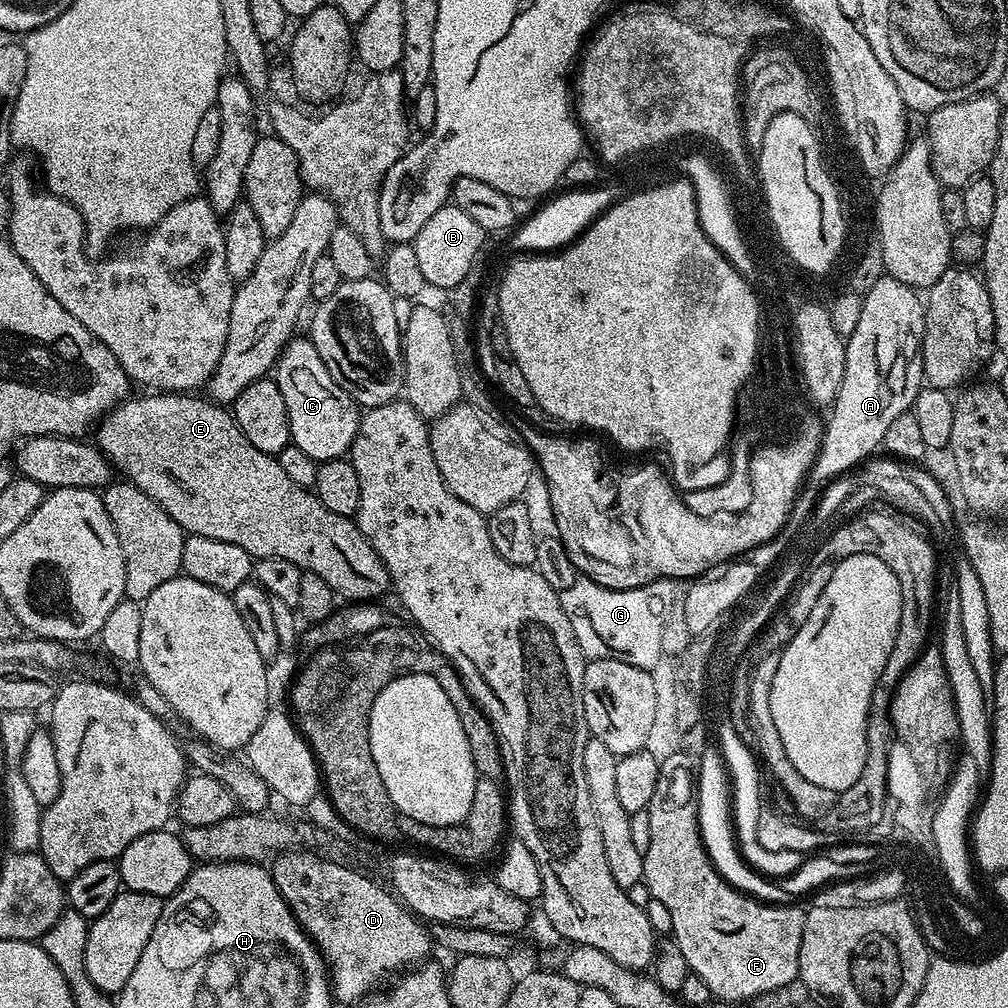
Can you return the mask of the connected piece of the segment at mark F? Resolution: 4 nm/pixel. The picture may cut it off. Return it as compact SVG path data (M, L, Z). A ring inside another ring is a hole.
M684 750L672 752L660 760L658 786L654 789L654 798L650 798L647 811L650 846L643 852L643 883L648 884L647 895L670 910L670 936L688 963L689 973L702 978L702 982L706 982L706 990L710 990L717 1001L752 1002L767 991L777 990L799 977L804 908L753 899L733 888L716 872L699 832L697 767L697 761Z

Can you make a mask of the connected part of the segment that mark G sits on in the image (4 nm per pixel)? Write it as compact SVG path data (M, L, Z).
M578 578L560 592L562 610L570 618L574 638L588 660L617 660L630 666L656 670L665 659L662 630L670 611L663 583L640 588L607 588L587 578Z

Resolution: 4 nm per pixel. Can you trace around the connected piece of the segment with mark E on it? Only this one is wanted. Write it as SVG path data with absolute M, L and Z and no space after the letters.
M196 394L144 395L148 396L134 397L135 395L133 395L131 398L121 400L103 420L99 421L98 427L95 429L95 432L97 432L94 443L104 453L104 457L110 461L113 469L119 475L120 472L124 475L121 477L126 478L127 483L132 484L138 490L142 490L154 503L162 506L162 510L166 510L166 514L170 514L170 518L174 518L174 522L178 522L178 526L182 526L187 535L218 538L218 542L234 542L238 546L242 546L242 550L246 550L256 560L270 558L271 556L286 558L286 562L294 562L294 566L298 566L304 572L318 574L318 578L322 578L322 582L326 582L326 586L330 586L330 590L336 593L337 597L348 602L376 602L381 599L379 596L384 591L389 591L390 581L386 566L382 562L382 558L378 558L374 546L370 546L370 542L362 534L362 530L357 526L355 519L342 514L334 514L334 510L326 510L326 506L322 506L322 502L316 497L315 491L298 486L298 482L293 482L284 473L277 457L267 456L262 450L258 450L258 446L250 446L246 434L242 434L242 430L236 424L235 416L227 407L221 406L208 398L199 400L199 395Z

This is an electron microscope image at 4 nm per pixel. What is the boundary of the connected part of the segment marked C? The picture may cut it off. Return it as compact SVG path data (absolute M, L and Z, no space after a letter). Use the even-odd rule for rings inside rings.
M311 338L289 340L274 365L274 379L286 402L291 443L318 462L347 457L358 434L362 412L350 394L332 381Z

